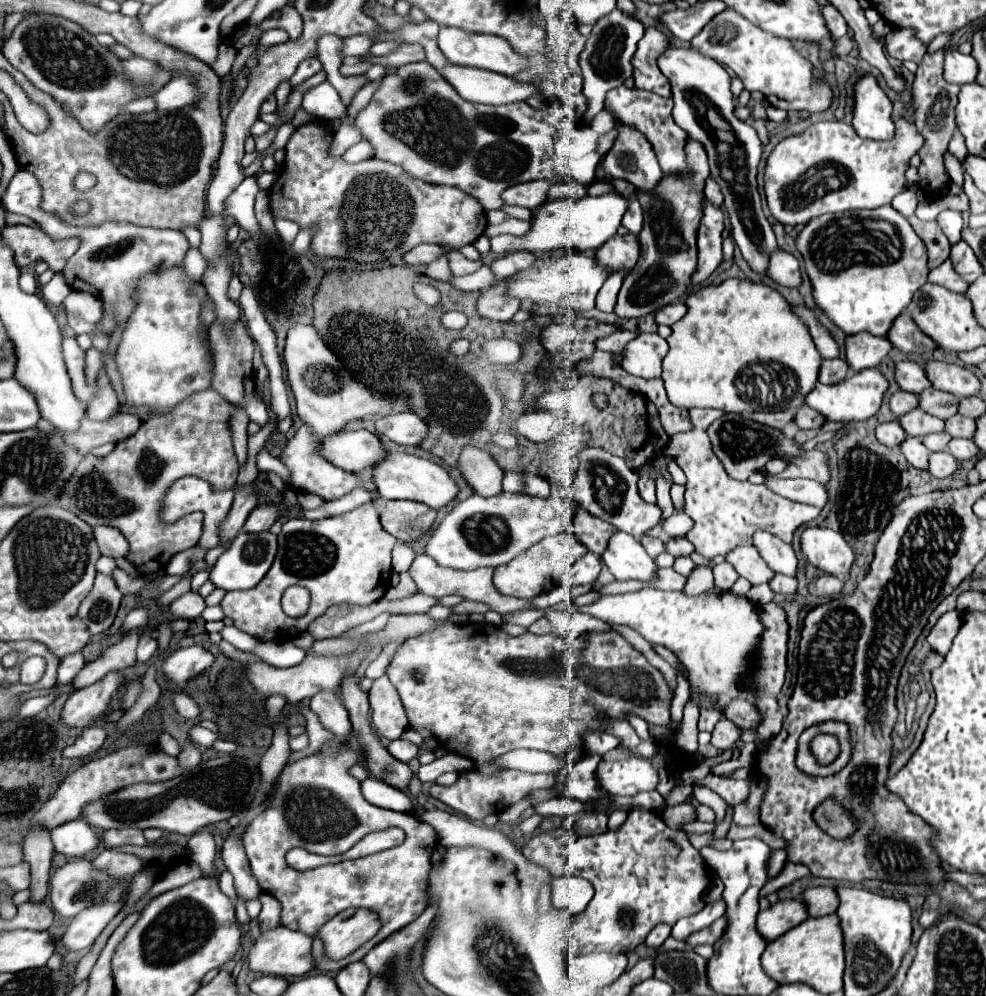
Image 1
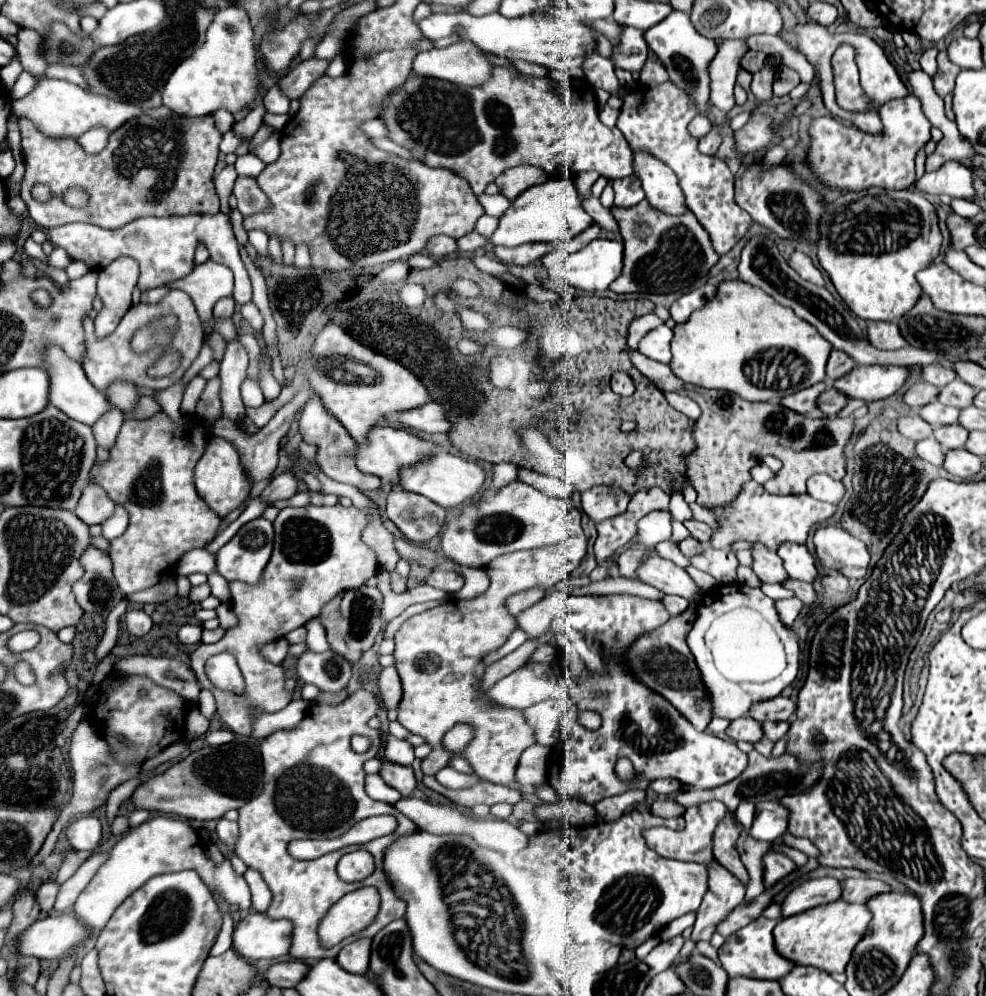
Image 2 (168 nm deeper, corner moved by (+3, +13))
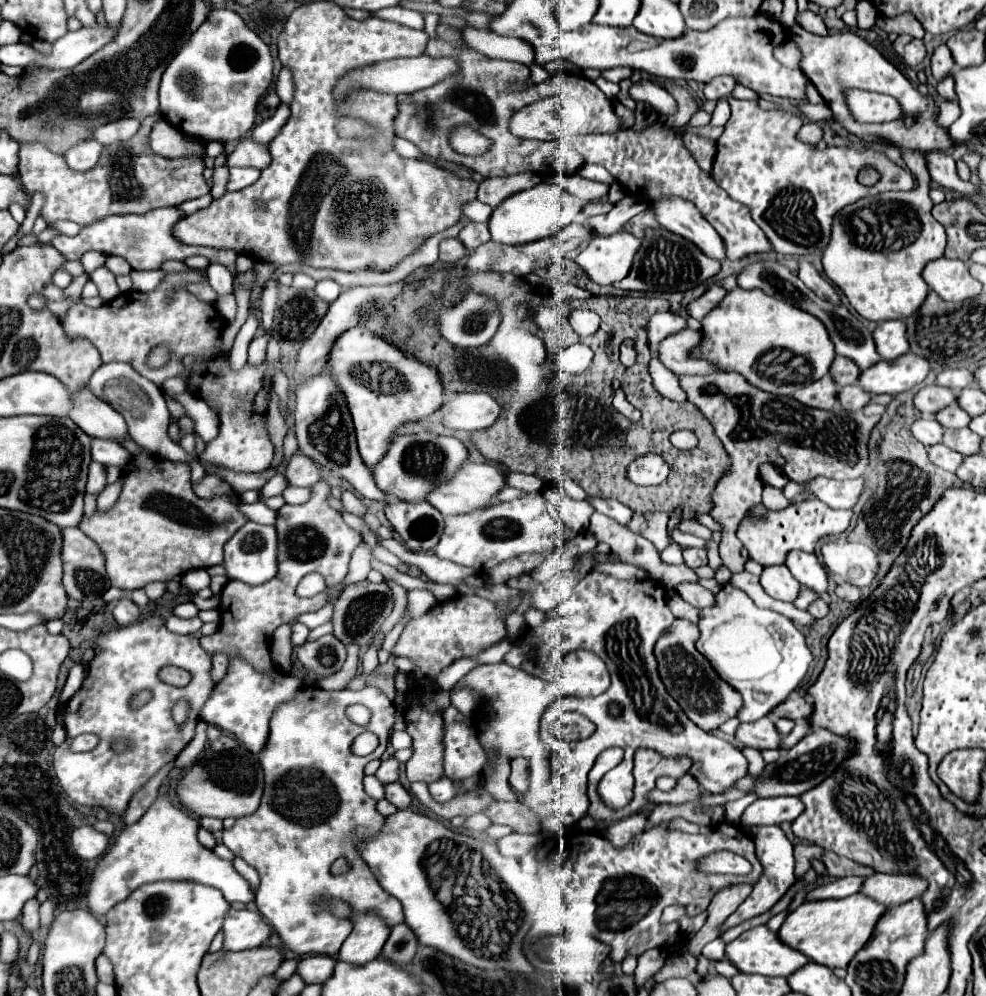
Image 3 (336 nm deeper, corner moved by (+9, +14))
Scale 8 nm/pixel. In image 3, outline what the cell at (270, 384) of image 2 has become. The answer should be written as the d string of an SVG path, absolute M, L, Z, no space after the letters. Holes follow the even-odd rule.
M260 334L260 336L256 336L256 338L250 342L250 348L248 348L248 360L250 360L252 364L260 364L260 362L262 362L262 358L266 356L268 340L270 340L268 334Z

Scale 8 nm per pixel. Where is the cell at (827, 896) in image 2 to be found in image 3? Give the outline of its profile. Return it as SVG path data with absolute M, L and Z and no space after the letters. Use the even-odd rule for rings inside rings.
M864 876L836 878L830 884L824 884L824 886L818 886L816 890L812 890L808 894L808 900L826 900L826 898L846 898L846 896L852 896L852 894L860 892L864 880L866 880Z

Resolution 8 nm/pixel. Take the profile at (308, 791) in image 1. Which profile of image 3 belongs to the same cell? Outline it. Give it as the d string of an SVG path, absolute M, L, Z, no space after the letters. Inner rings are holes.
M304 686L296 694L294 700L280 704L272 714L268 744L258 754L262 770L264 770L264 780L266 780L260 808L250 816L238 818L230 830L224 830L224 844L236 856L244 858L250 866L254 866L258 870L260 886L256 892L256 906L262 912L262 916L280 934L284 946L292 952L296 952L296 948L324 948L324 952L296 952L296 954L336 956L334 950L340 950L342 942L348 938L348 934L352 930L352 922L336 918L328 910L316 912L312 902L314 902L314 898L318 898L322 894L340 898L356 910L378 910L378 914L382 914L382 918L386 918L388 926L396 926L396 924L404 922L402 904L394 896L386 894L386 890L382 890L382 886L378 884L378 880L374 878L374 874L370 872L366 862L354 850L354 846L358 842L376 834L384 824L384 818L376 810L376 800L364 792L362 778L364 778L364 766L370 760L380 758L380 754L384 754L388 736L390 736L390 730L394 724L394 714L396 714L394 704L386 698L384 692L380 692L378 688L372 688L372 686L366 686L364 690L358 690L358 692L356 690L330 692L330 690L322 690L318 686ZM350 704L368 706L372 710L372 722L368 726L356 726L354 722L350 722L344 714L346 706L350 706ZM356 728L358 728L358 734L374 732L380 738L380 744L372 752L372 756L360 758L360 756L352 754L350 746L352 746L354 738L348 738L348 736L352 736L356 732ZM340 856L344 856L348 860L350 870L346 874L334 876L334 874L330 874L330 866Z

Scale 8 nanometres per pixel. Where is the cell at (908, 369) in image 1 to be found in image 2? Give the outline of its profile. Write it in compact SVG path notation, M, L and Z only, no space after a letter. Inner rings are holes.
M930 363L930 365L922 367L922 381L932 383L934 387L944 387L954 377L956 377L956 373L950 367L944 367L940 363Z

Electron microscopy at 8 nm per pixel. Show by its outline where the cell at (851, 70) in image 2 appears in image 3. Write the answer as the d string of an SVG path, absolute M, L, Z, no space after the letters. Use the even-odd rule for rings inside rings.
M850 90L846 94L846 102L850 104L854 118L860 122L886 122L902 116L898 102L886 94Z

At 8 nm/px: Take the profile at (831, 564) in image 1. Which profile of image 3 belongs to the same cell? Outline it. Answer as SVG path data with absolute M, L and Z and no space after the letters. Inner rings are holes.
M848 540L828 542L822 546L822 556L830 572L858 588L870 586L876 580L880 562L866 544Z

